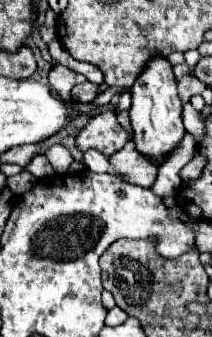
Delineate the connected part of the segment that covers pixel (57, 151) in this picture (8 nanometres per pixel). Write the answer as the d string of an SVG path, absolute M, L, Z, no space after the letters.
M61 143L51 145L51 147L45 151L45 157L49 159L49 163L53 165L53 169L55 169L57 173L65 173L67 167L73 163L73 157L71 157L69 149L67 149L65 145L61 145Z

